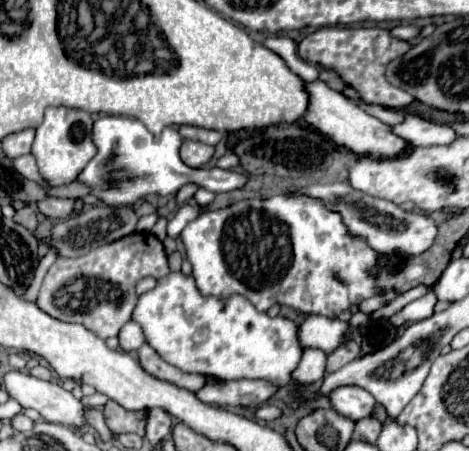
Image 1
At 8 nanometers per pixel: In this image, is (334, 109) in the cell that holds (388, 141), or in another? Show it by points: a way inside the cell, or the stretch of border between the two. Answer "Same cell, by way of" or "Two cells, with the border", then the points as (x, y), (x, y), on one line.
Same cell, by way of (352, 135), (341, 111)

